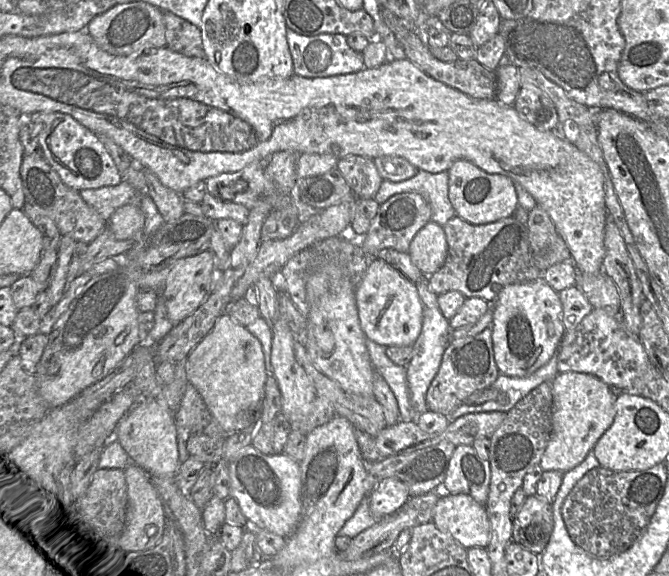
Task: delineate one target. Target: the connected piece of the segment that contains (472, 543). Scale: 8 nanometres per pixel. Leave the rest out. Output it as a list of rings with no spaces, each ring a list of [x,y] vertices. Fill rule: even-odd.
[[[442,487],[436,491],[440,497],[433,511],[432,523],[466,550],[474,547],[486,549],[490,541],[490,524],[485,506],[466,494],[443,494]]]

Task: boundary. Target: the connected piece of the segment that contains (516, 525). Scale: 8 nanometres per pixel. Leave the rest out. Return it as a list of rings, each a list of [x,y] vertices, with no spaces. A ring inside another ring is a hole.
[[[537,495],[527,496],[513,518],[512,541],[541,555],[554,528],[552,504]]]

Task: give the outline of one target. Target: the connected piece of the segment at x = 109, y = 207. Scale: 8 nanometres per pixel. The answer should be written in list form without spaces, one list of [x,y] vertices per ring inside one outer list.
[[[121,181],[115,186],[84,189],[78,192],[81,198],[105,221],[108,221],[113,212],[123,205],[140,206],[142,196],[126,181]]]

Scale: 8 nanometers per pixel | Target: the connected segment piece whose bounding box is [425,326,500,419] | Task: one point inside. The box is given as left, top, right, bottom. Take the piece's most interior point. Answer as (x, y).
(468, 365)

